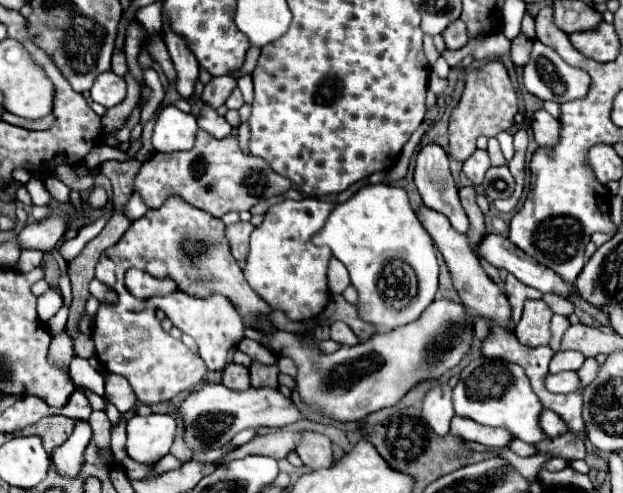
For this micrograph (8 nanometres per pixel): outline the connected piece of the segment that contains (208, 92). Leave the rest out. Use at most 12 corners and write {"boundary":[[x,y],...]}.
{"boundary":[[212,77],[202,91],[202,101],[214,109],[224,105],[236,79]]}

